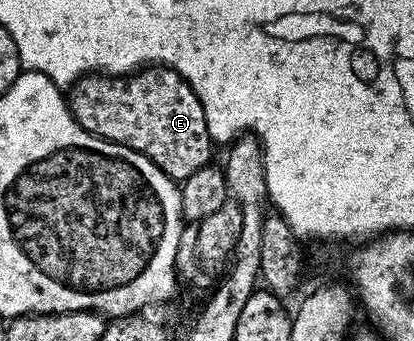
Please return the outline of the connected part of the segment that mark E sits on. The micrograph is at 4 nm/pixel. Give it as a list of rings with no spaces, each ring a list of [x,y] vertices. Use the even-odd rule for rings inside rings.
[[[145,68],[132,76],[106,76],[101,72],[90,72],[72,83],[67,101],[74,120],[87,132],[109,142],[123,144],[147,156],[166,176],[178,184],[184,183],[185,179],[199,172],[199,168],[210,165],[209,153],[215,149],[215,143],[207,128],[205,103],[199,100],[199,96],[191,89],[189,83],[173,70]]]

